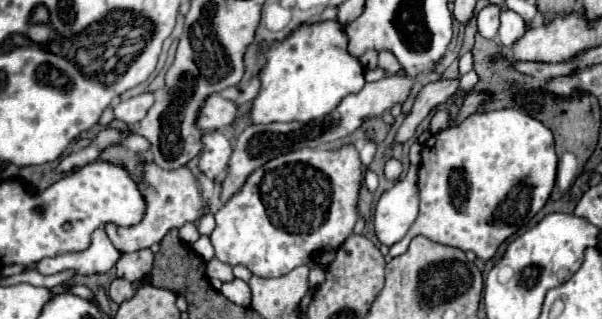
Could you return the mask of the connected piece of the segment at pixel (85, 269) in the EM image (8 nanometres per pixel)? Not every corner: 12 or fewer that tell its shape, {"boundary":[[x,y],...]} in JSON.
{"boundary":[[104,228],[90,246],[44,258],[40,274],[104,274],[120,258]]}

